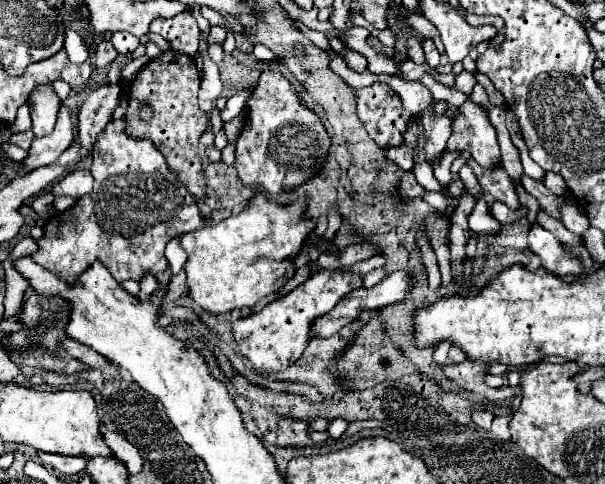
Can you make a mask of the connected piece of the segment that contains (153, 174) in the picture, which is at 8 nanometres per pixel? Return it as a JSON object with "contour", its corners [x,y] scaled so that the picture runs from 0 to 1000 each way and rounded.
{"contour":[[[202,242],[179,254],[179,262],[165,275],[152,312],[155,395],[129,411],[112,436],[79,452],[76,481],[63,498],[66,514],[53,527],[56,539],[63,539],[76,556],[89,556],[89,564],[112,585],[122,585],[132,564],[139,564],[162,535],[169,535],[169,543],[179,552],[179,560],[195,585],[205,576],[231,581],[241,560],[261,568],[278,554],[271,525],[274,502],[284,490],[324,477],[340,465],[321,407],[301,378],[294,378],[294,366],[278,349],[271,320],[258,308],[251,291],[218,287],[208,279],[205,267],[208,246]]]}

